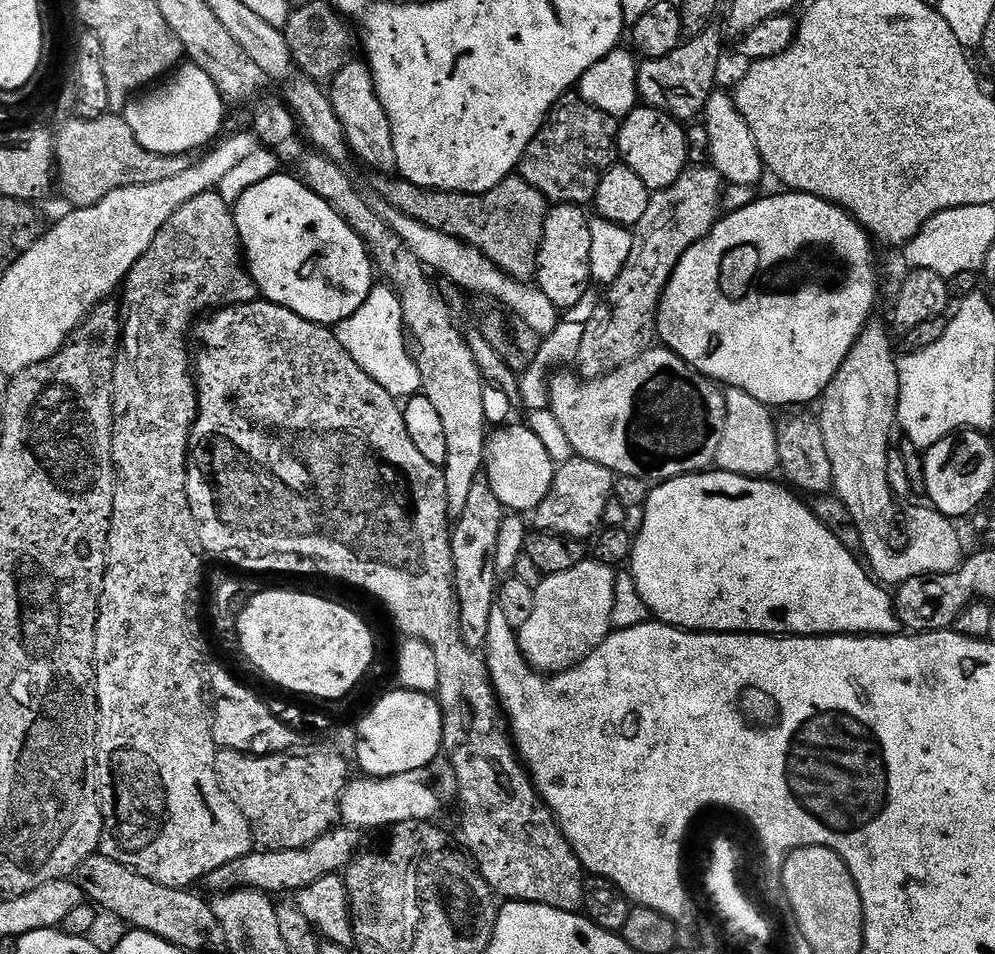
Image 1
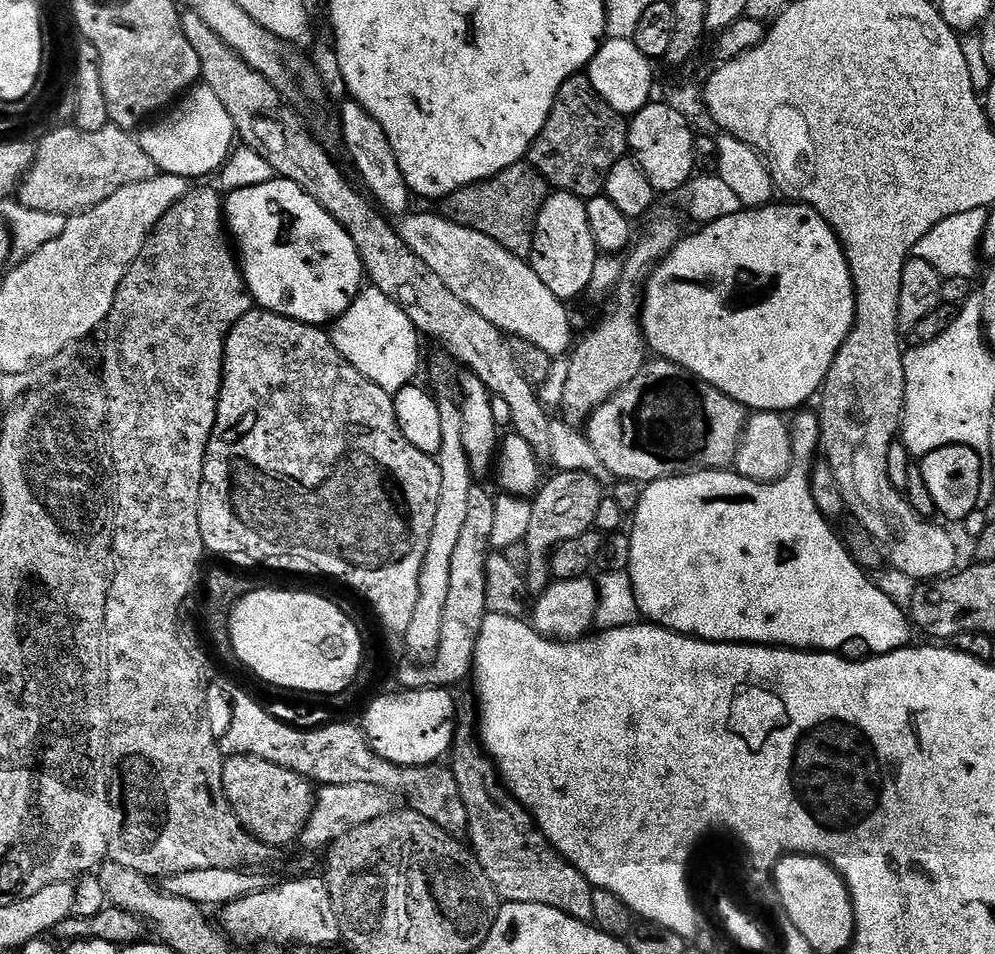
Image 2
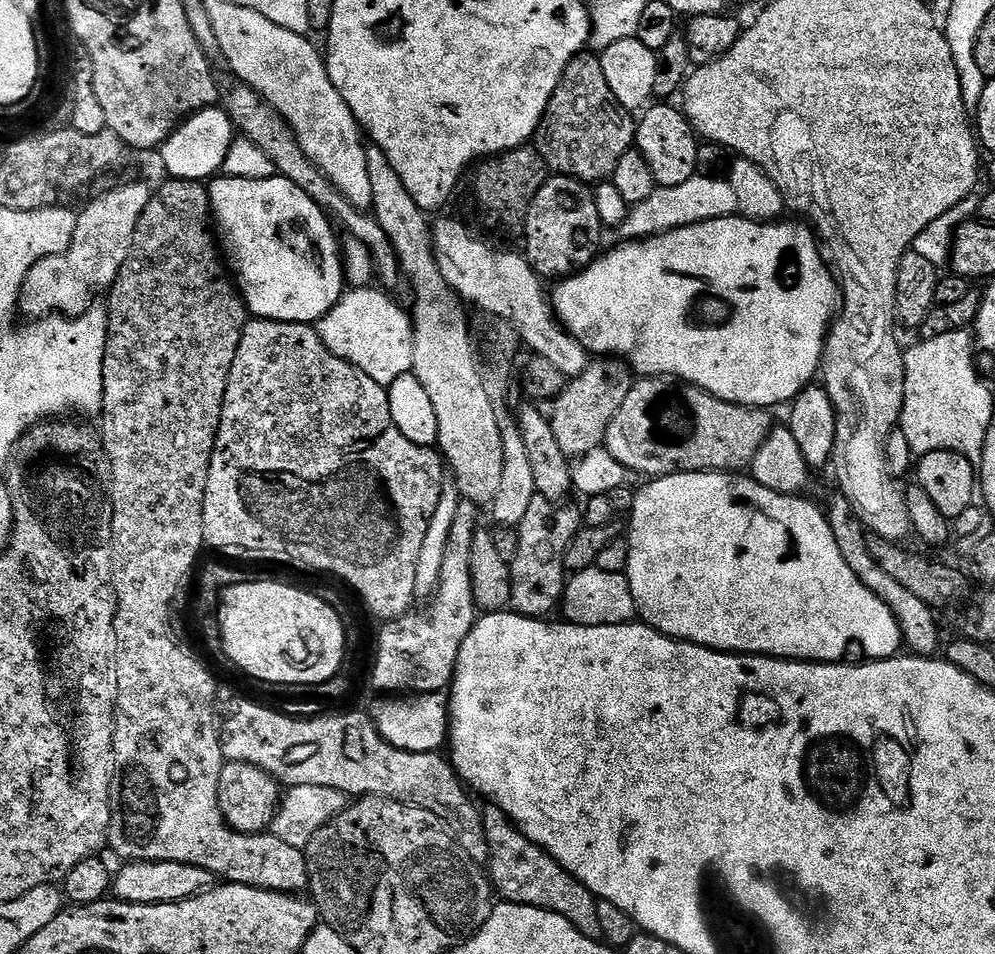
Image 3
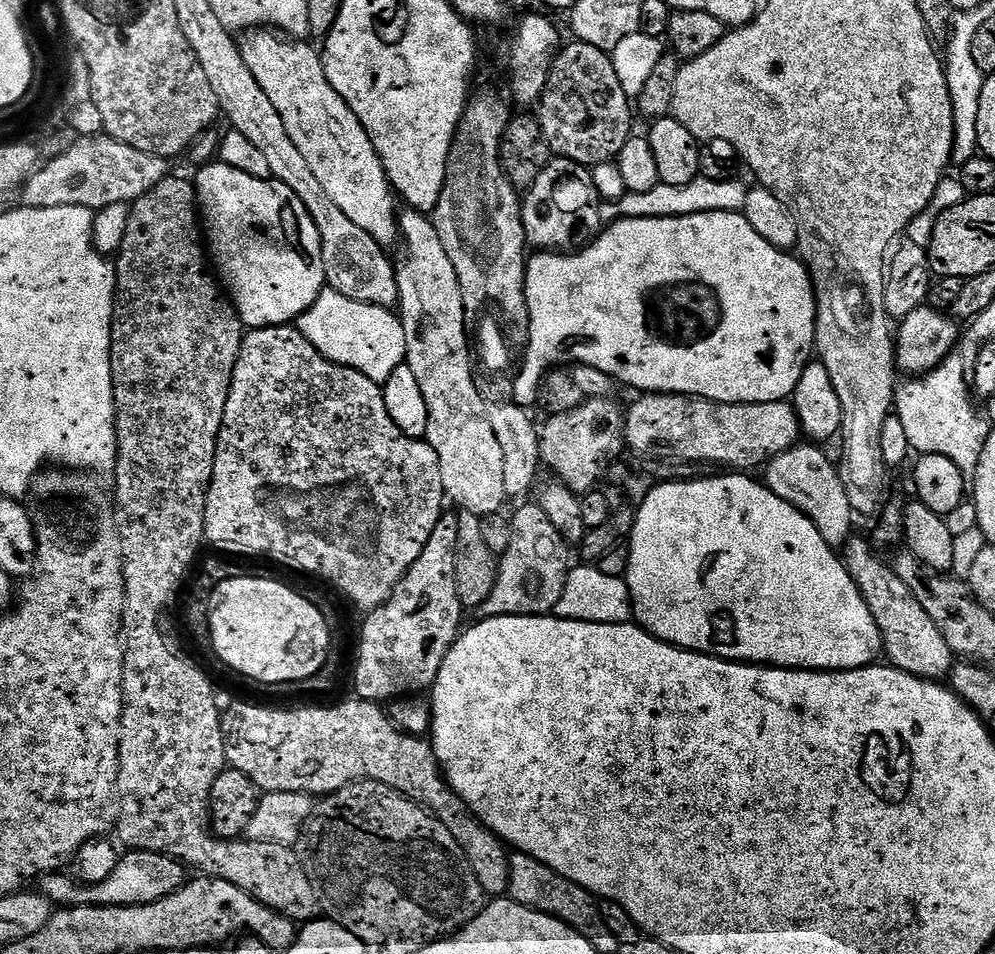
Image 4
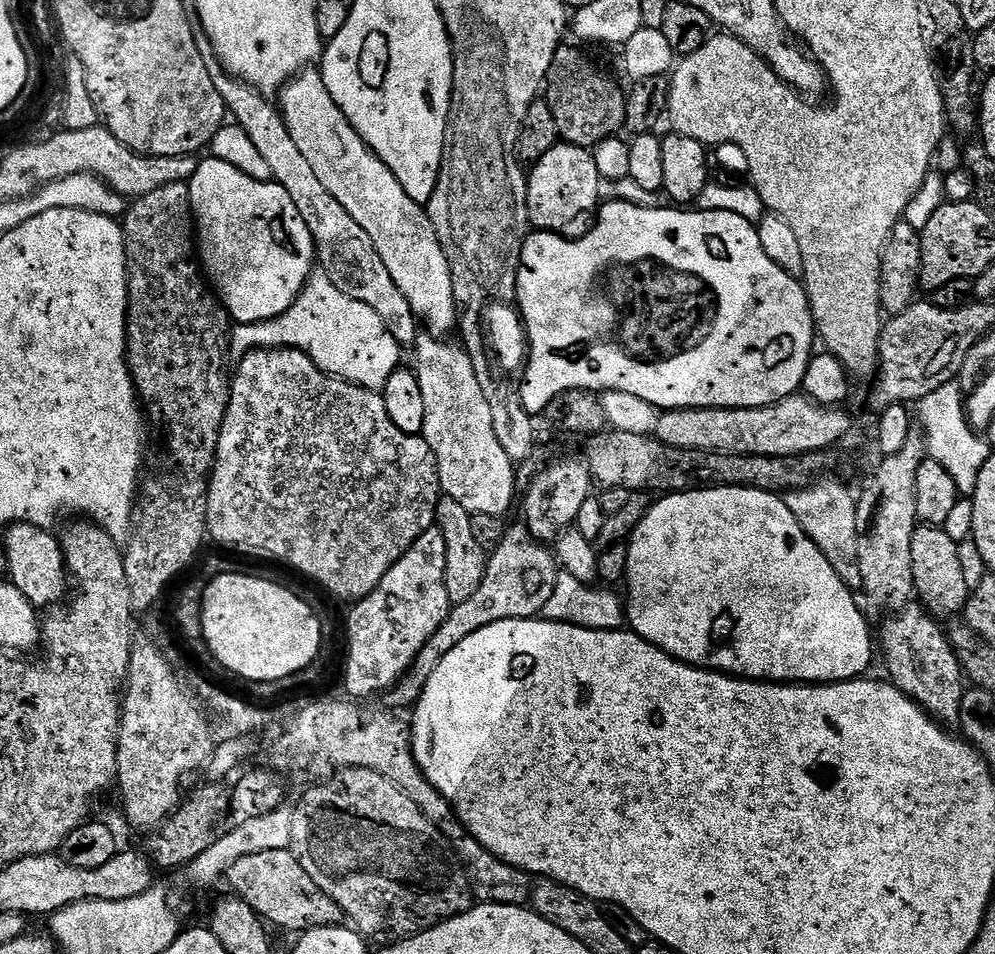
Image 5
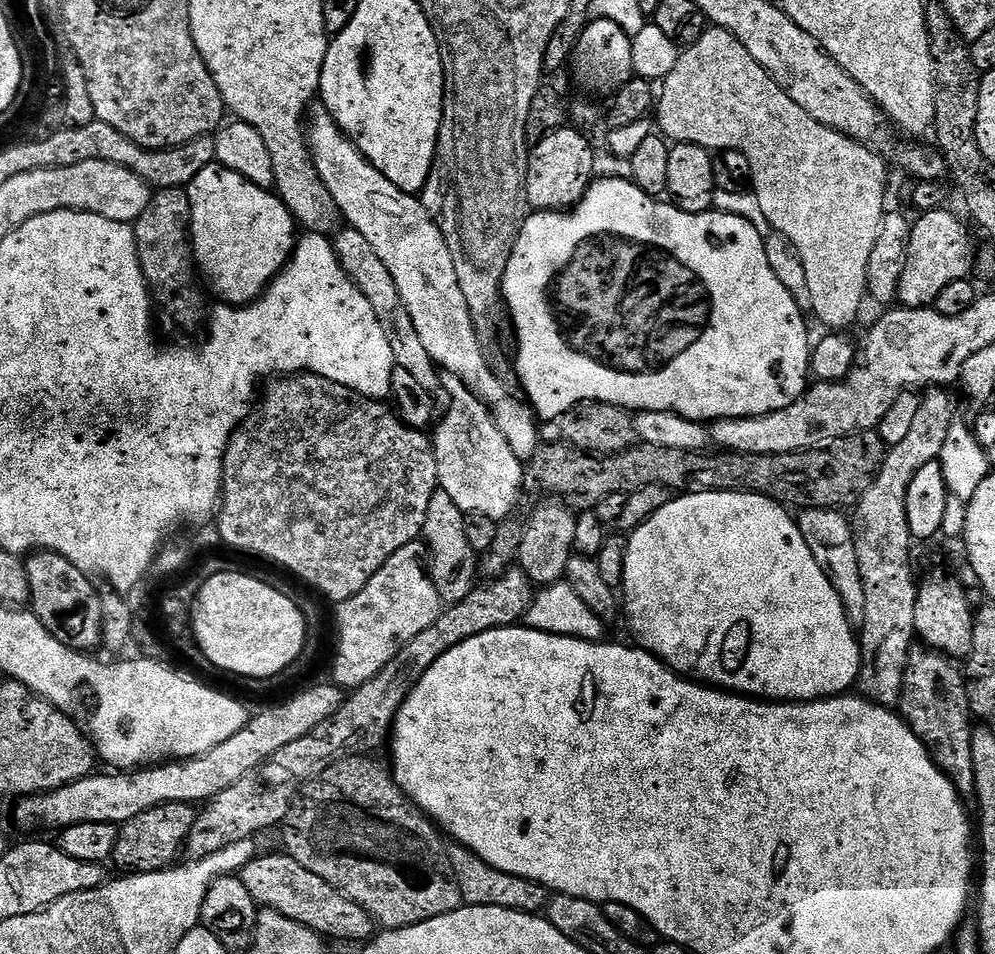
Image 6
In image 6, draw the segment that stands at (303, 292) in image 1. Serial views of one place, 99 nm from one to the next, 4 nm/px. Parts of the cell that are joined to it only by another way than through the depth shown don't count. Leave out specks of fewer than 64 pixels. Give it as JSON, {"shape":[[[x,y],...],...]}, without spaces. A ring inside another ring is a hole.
{"shape":[[[214,162],[189,182],[186,191],[192,215],[192,253],[196,255],[196,266],[207,291],[212,291],[217,301],[225,304],[253,304],[288,265],[290,255],[287,247],[280,248],[280,232],[272,228],[272,220],[268,217],[269,189],[254,186],[254,182],[246,182],[242,174],[234,174],[234,170],[226,170],[226,166]]]}

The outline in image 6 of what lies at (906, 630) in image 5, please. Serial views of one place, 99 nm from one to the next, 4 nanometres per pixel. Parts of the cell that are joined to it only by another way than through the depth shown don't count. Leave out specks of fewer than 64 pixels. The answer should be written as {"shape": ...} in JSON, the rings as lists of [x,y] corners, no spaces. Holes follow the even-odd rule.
{"shape":[[[927,646],[913,647],[906,666],[906,678],[902,686],[898,711],[908,721],[910,730],[914,730],[916,737],[926,746],[932,761],[946,773],[950,782],[959,790],[961,797],[968,798],[976,790],[974,757],[970,754],[974,717],[968,701],[968,681],[965,673],[961,669],[959,672],[952,664],[955,663],[942,652],[933,652]]]}

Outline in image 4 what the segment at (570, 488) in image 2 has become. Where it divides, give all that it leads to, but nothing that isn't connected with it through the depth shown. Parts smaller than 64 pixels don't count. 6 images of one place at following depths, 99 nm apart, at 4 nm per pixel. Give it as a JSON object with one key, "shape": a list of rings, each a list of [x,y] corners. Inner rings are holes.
{"shape":[[[535,502],[524,504],[516,513],[511,513],[512,533],[510,546],[499,557],[494,590],[478,609],[481,617],[489,616],[547,616],[562,598],[566,578],[570,571],[568,552],[570,546],[554,530],[554,522]]]}

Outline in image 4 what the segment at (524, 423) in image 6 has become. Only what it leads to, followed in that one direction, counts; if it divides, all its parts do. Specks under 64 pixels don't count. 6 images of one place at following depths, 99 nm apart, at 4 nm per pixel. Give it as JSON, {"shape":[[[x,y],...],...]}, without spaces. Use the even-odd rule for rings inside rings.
{"shape":[[[252,30],[244,38],[240,44],[240,53],[246,66],[250,66],[250,74],[254,74],[254,78],[258,78],[258,86],[266,90],[266,98],[270,98],[274,110],[278,110],[278,115],[282,117],[286,134],[294,138],[294,146],[298,146],[302,158],[306,158],[310,170],[318,177],[318,183],[326,189],[326,195],[341,208],[346,218],[350,218],[350,222],[354,222],[354,226],[362,226],[362,230],[366,230],[370,238],[385,246],[391,246],[395,240],[397,243],[400,236],[398,207],[396,208],[398,197],[362,122],[358,122],[354,110],[346,106],[338,90],[330,86],[321,53],[317,49],[315,52],[308,44],[295,44],[298,43],[295,39],[281,38],[272,30]]]}

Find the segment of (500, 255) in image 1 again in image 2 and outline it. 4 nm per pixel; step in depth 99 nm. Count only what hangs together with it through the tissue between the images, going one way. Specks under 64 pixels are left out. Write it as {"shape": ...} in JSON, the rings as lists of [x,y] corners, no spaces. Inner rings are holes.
{"shape":[[[521,162],[494,174],[489,180],[467,184],[447,197],[448,219],[467,228],[478,230],[494,242],[506,246],[510,254],[531,257],[532,243],[536,233],[536,219],[542,210],[544,200],[550,195],[550,185],[540,171],[531,163]]]}

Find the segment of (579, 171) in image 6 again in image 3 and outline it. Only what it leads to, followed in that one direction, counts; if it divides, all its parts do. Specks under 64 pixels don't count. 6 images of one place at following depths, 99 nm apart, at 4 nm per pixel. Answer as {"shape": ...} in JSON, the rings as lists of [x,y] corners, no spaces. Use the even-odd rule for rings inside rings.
{"shape":[[[549,175],[548,181],[534,194],[528,217],[524,219],[523,255],[541,278],[575,276],[596,259],[600,248],[602,223],[595,206],[593,189],[583,180]]]}

